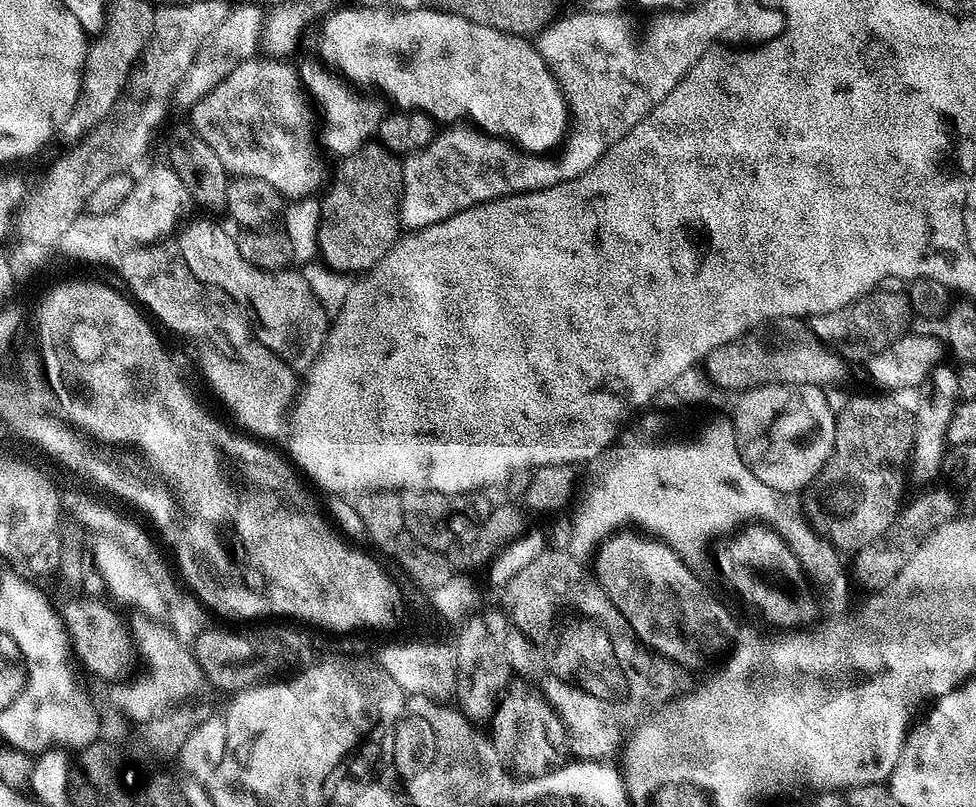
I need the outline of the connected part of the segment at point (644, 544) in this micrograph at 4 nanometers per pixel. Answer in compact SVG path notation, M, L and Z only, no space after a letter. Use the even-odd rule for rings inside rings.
M616 530L600 541L595 556L594 575L600 584L600 591L612 599L614 606L618 606L622 618L630 622L641 644L657 656L662 656L681 668L695 670L710 663L715 656L722 655L728 647L727 652L733 647L736 624L732 621L727 606L684 565L685 557L663 540L640 530Z

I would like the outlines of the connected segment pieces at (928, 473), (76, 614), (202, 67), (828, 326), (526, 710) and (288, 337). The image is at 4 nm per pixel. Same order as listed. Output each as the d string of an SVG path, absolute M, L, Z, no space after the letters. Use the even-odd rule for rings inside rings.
M936 364L928 374L928 380L920 384L915 384L914 387L904 387L900 390L901 395L905 396L900 400L902 409L907 412L909 419L912 422L912 454L909 460L909 469L911 477L928 480L924 482L932 482L936 476L939 477L942 469L942 460L947 443L947 432L949 419L952 417L952 411L957 403L959 392L957 371L948 364ZM944 372L948 372L948 380L940 380L940 376L944 376Z
M80 594L72 596L64 605L59 605L58 611L64 619L64 629L68 631L71 651L80 659L80 664L88 672L93 672L100 680L110 680L110 682L119 681L121 678L129 675L132 662L134 664L134 649L132 635L129 632L129 625L125 617L120 617L114 609L108 604L103 604L103 599L95 595Z
M233 3L228 9L226 19L214 29L210 38L206 38L206 42L202 42L202 50L198 50L194 62L190 62L190 70L186 70L182 82L175 90L175 99L180 99L185 106L197 104L222 78L226 78L226 74L230 74L230 70L234 70L234 66L244 60L253 59L262 44L265 19L266 12L258 5Z
M871 291L867 296L859 296L854 302L834 310L830 314L811 317L813 334L825 348L836 353L841 361L860 360L867 362L875 352L890 346L905 331L910 321L907 295Z
M523 678L509 679L506 687L498 696L495 711L490 717L490 739L492 745L498 750L505 764L517 777L544 776L547 772L553 772L555 768L569 763L568 731L564 728L562 718L556 709L550 706L550 702L533 681Z
M196 224L189 232L183 232L179 233L178 251L190 274L209 288L223 292L244 313L251 321L250 332L256 335L253 336L255 343L273 352L293 370L312 368L324 349L330 317L301 273L296 270L266 272L250 266L250 262L238 254L236 236L216 224Z

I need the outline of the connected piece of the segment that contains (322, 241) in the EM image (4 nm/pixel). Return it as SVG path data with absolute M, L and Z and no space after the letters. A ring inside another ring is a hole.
M374 142L355 149L339 162L328 193L319 197L316 251L333 272L366 274L396 247L402 235L400 191L404 189L404 169L395 155Z

